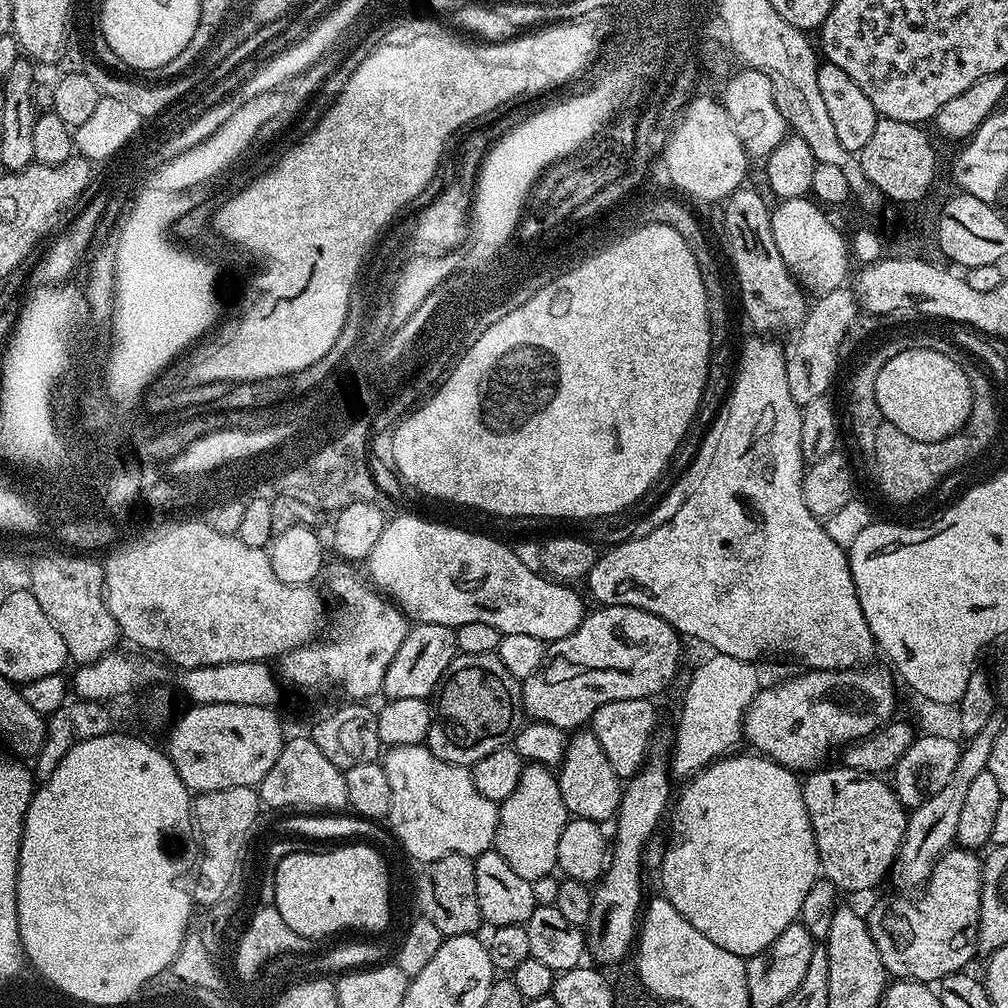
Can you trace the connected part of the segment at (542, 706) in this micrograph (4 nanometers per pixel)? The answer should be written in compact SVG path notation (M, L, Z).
M609 604L600 606L595 609L597 612L589 611L585 615L584 621L580 623L579 628L572 631L568 637L562 642L564 648L564 656L556 656L545 659L544 665L537 672L523 681L522 684L522 708L525 713L528 712L533 721L541 720L550 726L558 726L565 730L576 730L581 726L587 725L591 721L592 715L599 708L606 706L606 702L618 702L619 700L646 700L655 697L655 692L660 692L672 679L676 676L676 667L680 664L680 640L681 633L677 632L671 624L667 624L662 618L658 618L654 614L650 614L641 608L631 608L630 606L622 606L621 604Z

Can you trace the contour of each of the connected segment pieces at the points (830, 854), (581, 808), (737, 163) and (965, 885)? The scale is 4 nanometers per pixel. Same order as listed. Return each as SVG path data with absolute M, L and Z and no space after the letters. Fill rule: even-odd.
M843 766L828 767L811 773L802 784L820 867L837 889L868 892L889 879L904 841L909 813L879 775Z
M580 730L568 741L568 749L564 751L564 760L558 765L558 779L562 790L562 802L566 802L566 810L577 820L611 821L620 810L621 777L614 774L614 766L606 759L602 746L598 746L598 738L590 730Z
M719 99L714 102L696 100L696 105L688 108L688 116L682 118L680 128L672 135L668 168L679 191L696 200L723 202L745 183L748 163L750 157L744 151L723 103Z
M953 846L937 860L917 900L880 900L869 912L866 912L868 929L874 938L874 946L878 946L878 954L882 954L884 969L889 977L896 980L935 982L946 974L969 967L968 963L971 962L972 955L978 952L981 871L982 860L975 851Z

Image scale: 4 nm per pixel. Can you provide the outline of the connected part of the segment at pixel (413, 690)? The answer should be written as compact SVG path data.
M416 624L409 627L394 662L386 670L383 695L388 700L398 698L422 698L428 700L440 686L440 680L446 674L450 662L458 655L456 647L456 629L441 624Z

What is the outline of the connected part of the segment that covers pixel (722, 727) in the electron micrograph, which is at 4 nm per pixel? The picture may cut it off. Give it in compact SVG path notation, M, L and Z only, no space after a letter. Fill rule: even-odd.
M712 654L709 657L709 660L702 661L693 670L692 677L688 680L688 689L684 692L684 702L676 732L676 752L673 754L672 760L670 759L670 772L675 779L678 777L684 780L694 776L716 759L731 751L730 748L737 741L741 741L744 712L762 687L760 676L756 673L757 665L755 663L719 654Z

